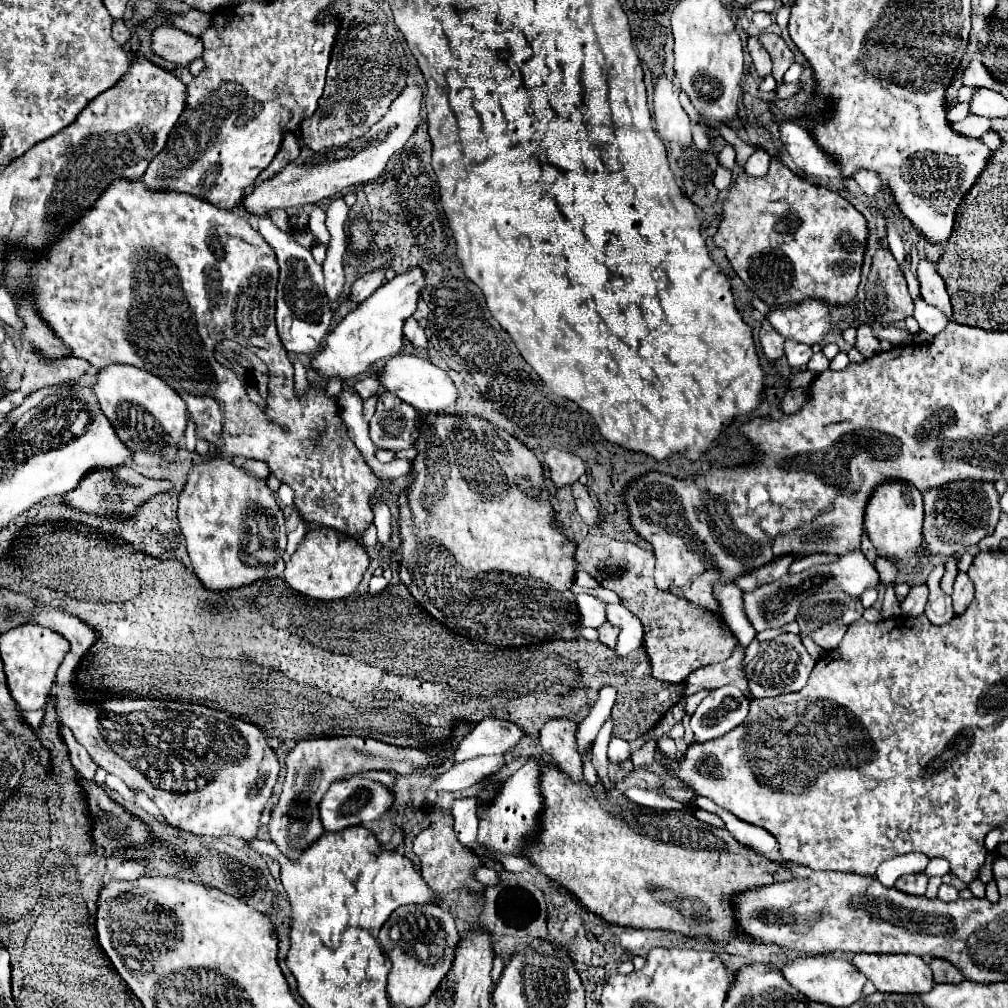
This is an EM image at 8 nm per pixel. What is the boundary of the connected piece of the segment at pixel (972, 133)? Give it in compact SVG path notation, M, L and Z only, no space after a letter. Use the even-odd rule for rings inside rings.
M968 115L964 121L952 123L952 127L966 137L982 137L988 129L992 129L992 121L982 115Z

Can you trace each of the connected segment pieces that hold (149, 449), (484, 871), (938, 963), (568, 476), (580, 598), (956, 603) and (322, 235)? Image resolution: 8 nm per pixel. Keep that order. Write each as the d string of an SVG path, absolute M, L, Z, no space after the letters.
M112 365L112 367L106 367L106 371L100 371L98 383L94 385L94 393L98 397L102 413L110 419L112 427L116 429L116 435L130 449L130 453L132 453L130 455L130 461L132 461L130 465L134 469L156 471L156 469L168 467L176 461L176 457L180 453L178 441L188 427L188 411L186 411L186 403L182 401L182 397L170 385L166 385L156 375L150 375L148 371L142 371L138 367Z
M479 867L474 872L474 877L476 880L487 887L498 886L500 884L500 877L498 873L490 868Z
M932 959L930 969L934 971L934 979L936 983L962 983L964 975L950 963L946 963L944 959Z
M548 449L546 455L546 465L550 469L550 477L558 487L570 485L572 481L578 481L578 477L586 471L584 461L578 455L572 455L568 451L560 449Z
M578 593L576 595L578 611L582 611L582 627L600 627L606 623L606 601L600 597L588 595L588 593Z
M958 573L956 581L954 581L954 593L952 593L952 607L956 615L962 615L968 605L974 599L974 585L970 583L966 573Z
M312 207L308 229L312 229L312 233L314 233L316 241L320 241L320 243L326 243L326 245L328 245L330 235L328 235L328 229L326 229L326 225L324 225L324 219L326 219L324 209L322 209L322 207Z

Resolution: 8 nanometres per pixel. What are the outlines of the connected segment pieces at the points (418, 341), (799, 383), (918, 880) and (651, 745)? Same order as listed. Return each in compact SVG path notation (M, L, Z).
M414 317L406 319L406 329L404 329L404 331L408 333L408 341L410 341L416 349L420 349L420 351L426 351L426 349L428 349L428 337L426 337L424 329L418 325L418 321L416 321Z
M798 371L792 379L790 379L790 389L798 389L798 387L808 387L812 383L814 375L810 371Z
M916 873L916 875L902 875L896 885L896 889L910 893L910 895L924 895L928 887L928 875L926 873Z
M648 741L648 743L644 743L644 747L640 751L634 751L634 755L632 755L634 769L646 769L654 761L654 749L656 749L656 741Z

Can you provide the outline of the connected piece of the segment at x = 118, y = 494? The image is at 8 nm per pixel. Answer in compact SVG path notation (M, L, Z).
M122 467L122 471L110 471L110 469L94 469L90 473L86 473L78 487L68 491L62 505L78 511L78 513L86 513L86 515L94 515L100 519L110 519L110 521L128 521L134 511L146 503L148 499L160 495L160 493L168 493L172 489L170 481L162 481L162 479L150 479L144 477L140 473L136 473L134 469L126 469Z

